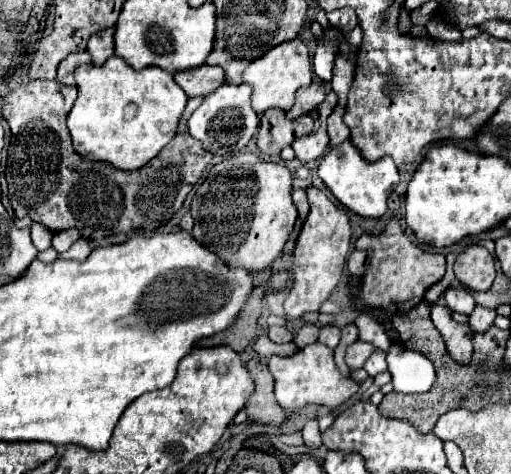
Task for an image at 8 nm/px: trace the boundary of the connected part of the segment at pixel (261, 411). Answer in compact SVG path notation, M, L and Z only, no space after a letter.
M249 360L247 370L255 382L253 394L247 398L245 410L251 420L261 424L281 424L285 420L283 408L275 402L273 396L273 378L267 370L267 366L259 364L259 360Z

